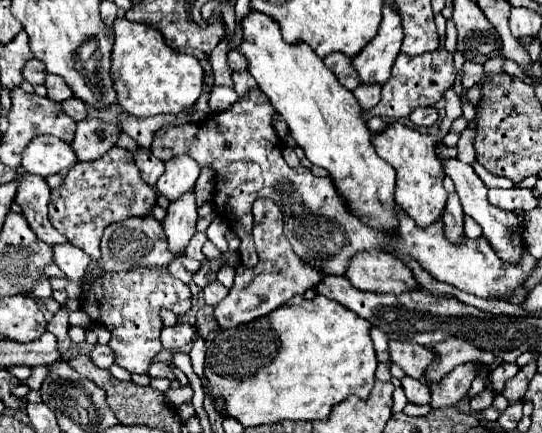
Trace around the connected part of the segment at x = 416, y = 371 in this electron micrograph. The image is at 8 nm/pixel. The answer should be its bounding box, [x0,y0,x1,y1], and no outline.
[389,341,435,383]

